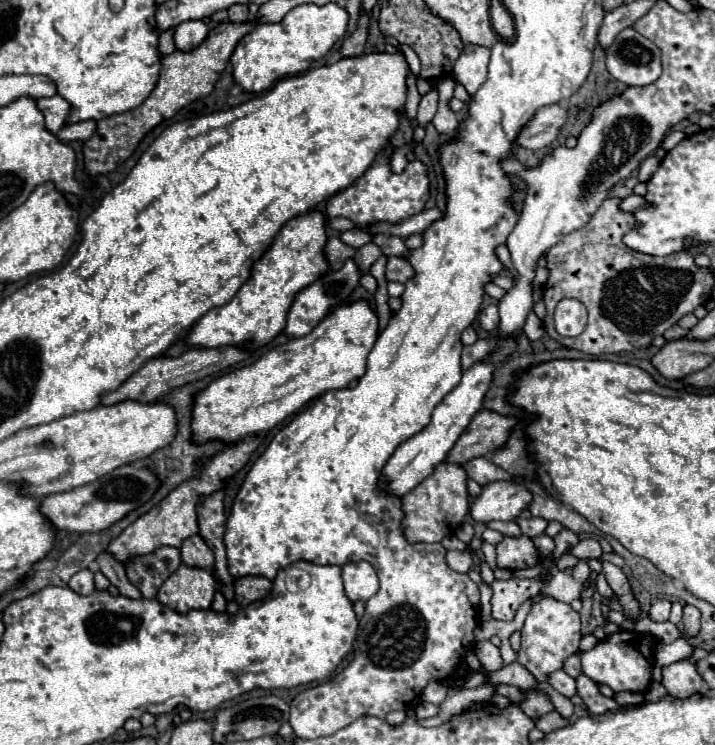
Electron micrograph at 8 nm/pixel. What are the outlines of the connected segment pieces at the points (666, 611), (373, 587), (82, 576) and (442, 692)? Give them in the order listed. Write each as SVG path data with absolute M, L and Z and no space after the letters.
M656 599L650 607L650 613L648 613L648 617L658 623L668 621L668 615L670 615L670 601L666 601L666 599Z
M366 561L346 563L342 567L342 579L344 579L344 591L352 603L368 601L378 591L378 575L374 567Z
M82 569L80 573L72 575L72 579L68 581L68 587L80 595L88 595L94 591L94 577L92 577L92 571L88 569Z
M432 681L426 689L424 689L424 693L422 693L422 701L426 701L426 703L434 703L434 705L440 705L444 699L446 699L446 695L448 695L448 685L446 683L440 683L440 681Z

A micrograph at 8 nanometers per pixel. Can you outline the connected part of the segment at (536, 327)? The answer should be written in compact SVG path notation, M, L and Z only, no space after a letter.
M530 313L530 315L528 315L526 325L524 325L524 333L526 333L526 337L528 337L530 341L538 341L538 339L544 335L542 321L540 321L534 313Z

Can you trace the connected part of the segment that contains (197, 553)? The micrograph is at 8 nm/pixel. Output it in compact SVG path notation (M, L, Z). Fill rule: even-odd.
M200 535L188 537L188 539L182 543L180 553L182 553L182 563L184 563L184 565L212 571L214 553L208 549L208 545L202 541Z

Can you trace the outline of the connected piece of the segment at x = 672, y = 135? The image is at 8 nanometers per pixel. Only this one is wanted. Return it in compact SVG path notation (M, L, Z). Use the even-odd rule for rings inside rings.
M670 131L670 133L664 137L664 141L662 141L662 149L664 149L664 151L674 149L684 137L686 137L686 135L684 135L682 131Z

